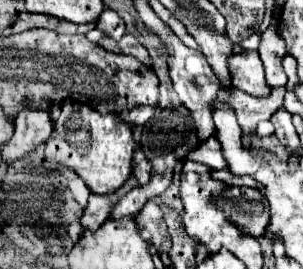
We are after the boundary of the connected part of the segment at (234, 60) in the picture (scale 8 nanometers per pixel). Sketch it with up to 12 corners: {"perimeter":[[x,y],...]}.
{"perimeter":[[256,50],[228,58],[234,88],[256,98],[270,96]]}

